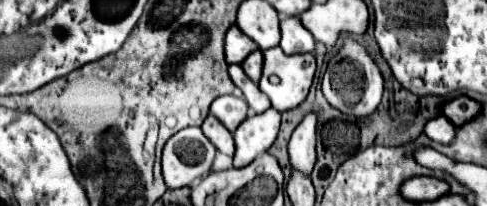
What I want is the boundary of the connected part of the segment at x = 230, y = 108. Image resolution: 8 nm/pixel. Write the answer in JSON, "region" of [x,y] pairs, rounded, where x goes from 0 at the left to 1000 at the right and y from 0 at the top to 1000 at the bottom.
{"region":[[[478,461],[446,471],[433,500],[433,558],[441,558],[466,617],[466,636],[478,646],[507,568],[507,500],[503,481],[491,481]]]}

